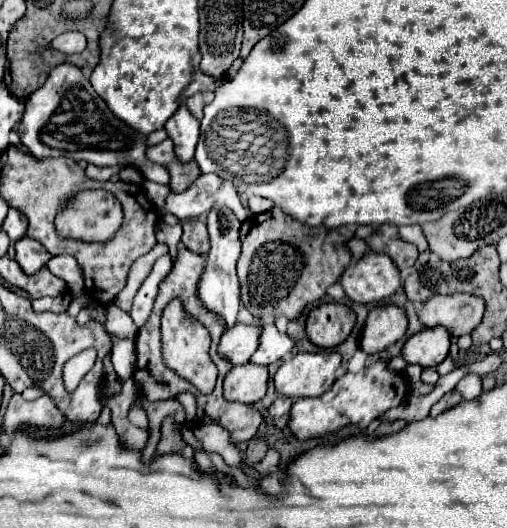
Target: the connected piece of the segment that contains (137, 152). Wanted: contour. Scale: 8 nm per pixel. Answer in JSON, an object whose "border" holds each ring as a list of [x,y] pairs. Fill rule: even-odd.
{"border":[[[59,63],[49,73],[43,87],[27,97],[27,109],[19,123],[19,135],[23,145],[33,157],[71,157],[75,161],[87,161],[93,165],[135,165],[145,179],[169,185],[169,171],[163,165],[151,163],[143,155],[145,135],[129,129],[121,123],[95,93],[89,79],[73,63]]]}

